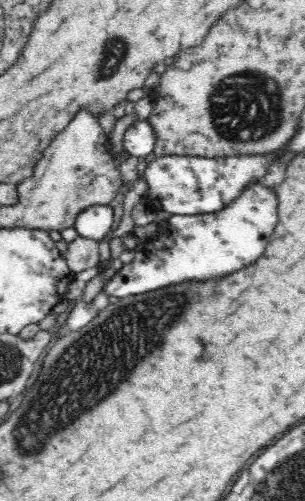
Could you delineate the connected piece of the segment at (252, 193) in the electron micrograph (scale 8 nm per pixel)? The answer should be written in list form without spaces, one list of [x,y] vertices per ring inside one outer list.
[[[254,183],[230,205],[210,214],[172,215],[166,223],[166,230],[172,238],[172,246],[164,246],[162,252],[135,252],[134,259],[122,268],[102,288],[102,293],[116,298],[142,294],[180,284],[184,280],[210,280],[236,272],[266,250],[268,238],[278,222],[276,216],[276,192],[261,183]]]

